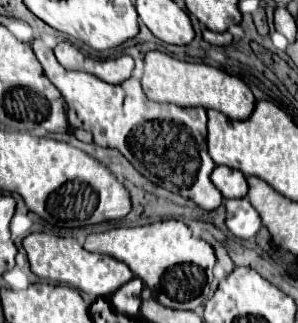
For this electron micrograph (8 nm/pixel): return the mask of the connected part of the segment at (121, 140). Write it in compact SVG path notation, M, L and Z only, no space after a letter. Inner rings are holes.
M40 39L32 41L32 49L44 67L46 77L62 91L68 111L76 113L82 129L94 135L96 145L118 149L152 183L194 201L202 209L214 211L220 207L222 193L210 181L210 173L216 163L208 155L206 147L204 107L184 109L178 105L150 101L144 95L140 81L134 77L120 85L110 85L84 71L68 71Z

